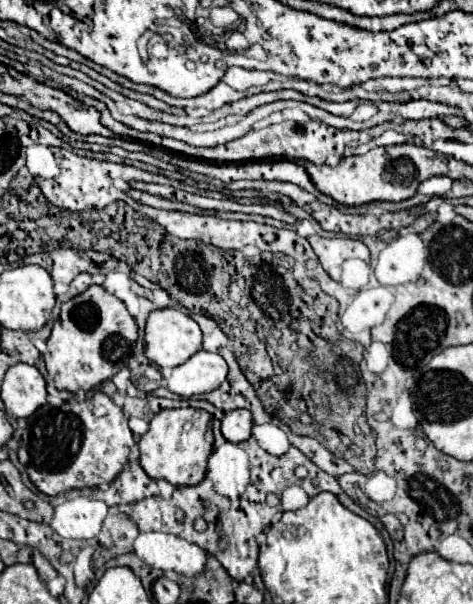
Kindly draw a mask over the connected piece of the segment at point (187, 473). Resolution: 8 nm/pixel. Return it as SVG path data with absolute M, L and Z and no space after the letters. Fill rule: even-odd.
M164 409L152 421L146 435L140 437L140 465L152 479L164 479L174 487L198 485L206 477L208 457L212 453L212 415L204 409Z

